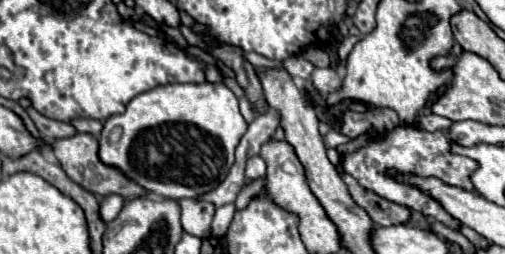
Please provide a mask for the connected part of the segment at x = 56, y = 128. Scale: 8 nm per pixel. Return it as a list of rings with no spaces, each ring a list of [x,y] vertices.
[[[32,106],[26,110],[32,118],[32,122],[36,124],[40,136],[46,140],[46,142],[52,142],[56,138],[66,138],[66,136],[72,136],[76,134],[74,126],[70,126],[68,122],[58,122],[58,120],[52,120],[52,118],[46,118],[42,116],[38,110],[34,110]]]

